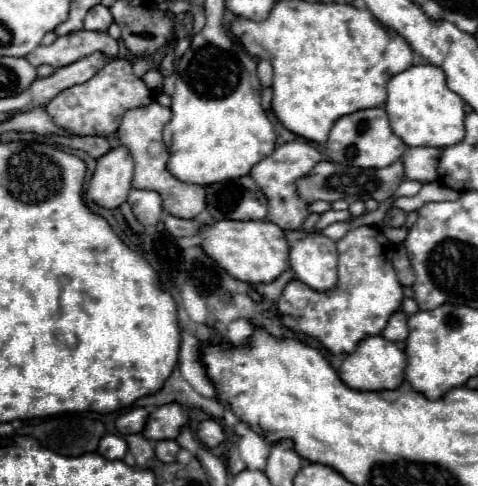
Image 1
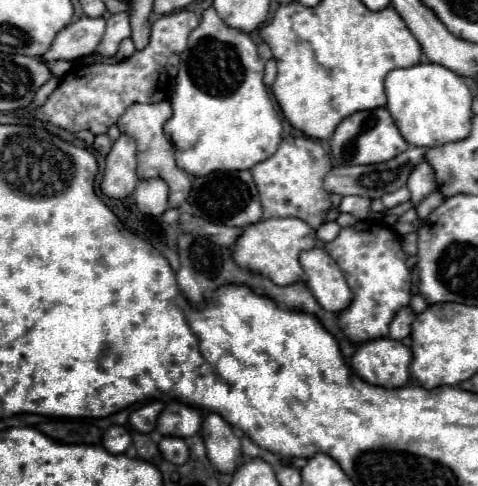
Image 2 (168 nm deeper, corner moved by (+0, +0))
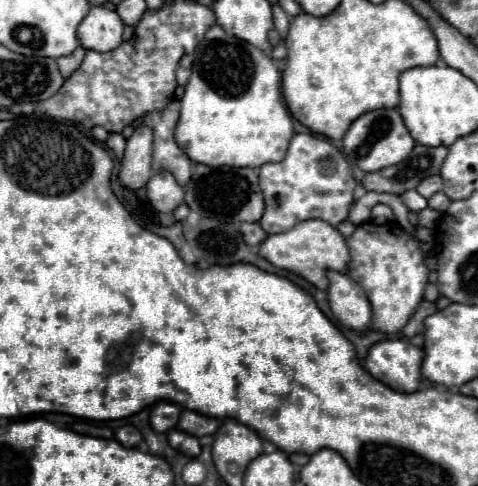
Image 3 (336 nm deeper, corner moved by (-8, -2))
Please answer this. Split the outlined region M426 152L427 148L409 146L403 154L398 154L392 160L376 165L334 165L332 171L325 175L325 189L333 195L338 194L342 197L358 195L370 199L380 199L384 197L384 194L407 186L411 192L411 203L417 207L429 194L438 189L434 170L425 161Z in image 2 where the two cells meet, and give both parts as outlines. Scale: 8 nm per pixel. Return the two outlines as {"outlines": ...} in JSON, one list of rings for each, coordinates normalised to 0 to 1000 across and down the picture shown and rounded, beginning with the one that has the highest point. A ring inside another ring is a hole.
{"outlines":[[[[856,300],[843,317],[833,317],[820,329],[795,333],[778,340],[699,340],[695,352],[680,360],[680,389],[697,401],[707,399],[715,405],[728,401],[762,403],[774,409],[795,409],[803,399],[835,391],[851,383],[851,370],[862,350],[889,331],[893,305]]],[[[893,331],[874,337],[851,370],[854,391],[860,395],[860,418],[877,424],[897,399],[916,389],[908,350]]]]}

